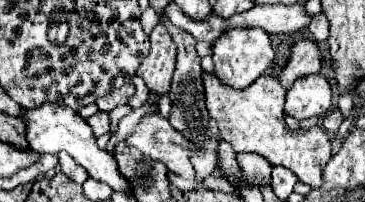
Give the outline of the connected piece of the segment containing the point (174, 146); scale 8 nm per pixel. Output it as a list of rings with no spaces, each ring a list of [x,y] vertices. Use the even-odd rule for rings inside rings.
[[[158,114],[144,116],[134,132],[124,138],[124,144],[140,150],[148,158],[166,164],[166,168],[174,174],[186,180],[194,180],[190,156],[198,150],[198,146],[184,140],[184,136],[178,136],[166,118]]]

